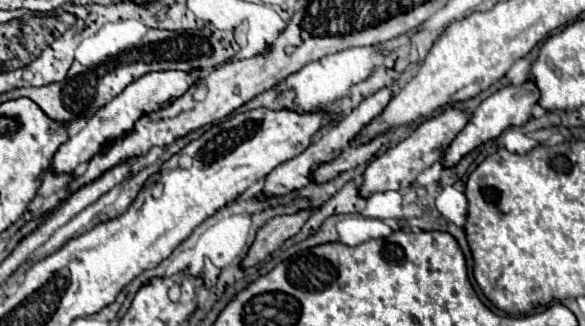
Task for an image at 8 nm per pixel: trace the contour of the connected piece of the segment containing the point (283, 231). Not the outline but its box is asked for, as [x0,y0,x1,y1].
[243,209,313,267]

